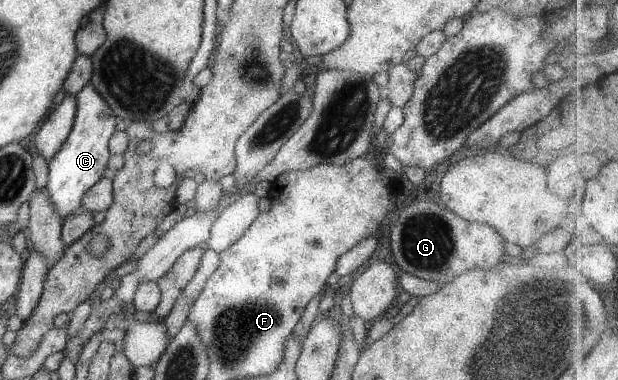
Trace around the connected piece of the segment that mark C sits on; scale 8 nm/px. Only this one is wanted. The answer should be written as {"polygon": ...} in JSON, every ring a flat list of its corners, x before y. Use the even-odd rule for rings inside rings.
{"polygon":[[90,83,85,84,74,98,76,102,73,125,63,145,60,145,56,154,47,162,48,180,43,188,62,219,66,215,77,212,83,192,107,174,106,163,110,156,108,139,115,131,115,123,117,123,117,116,113,115]]}

